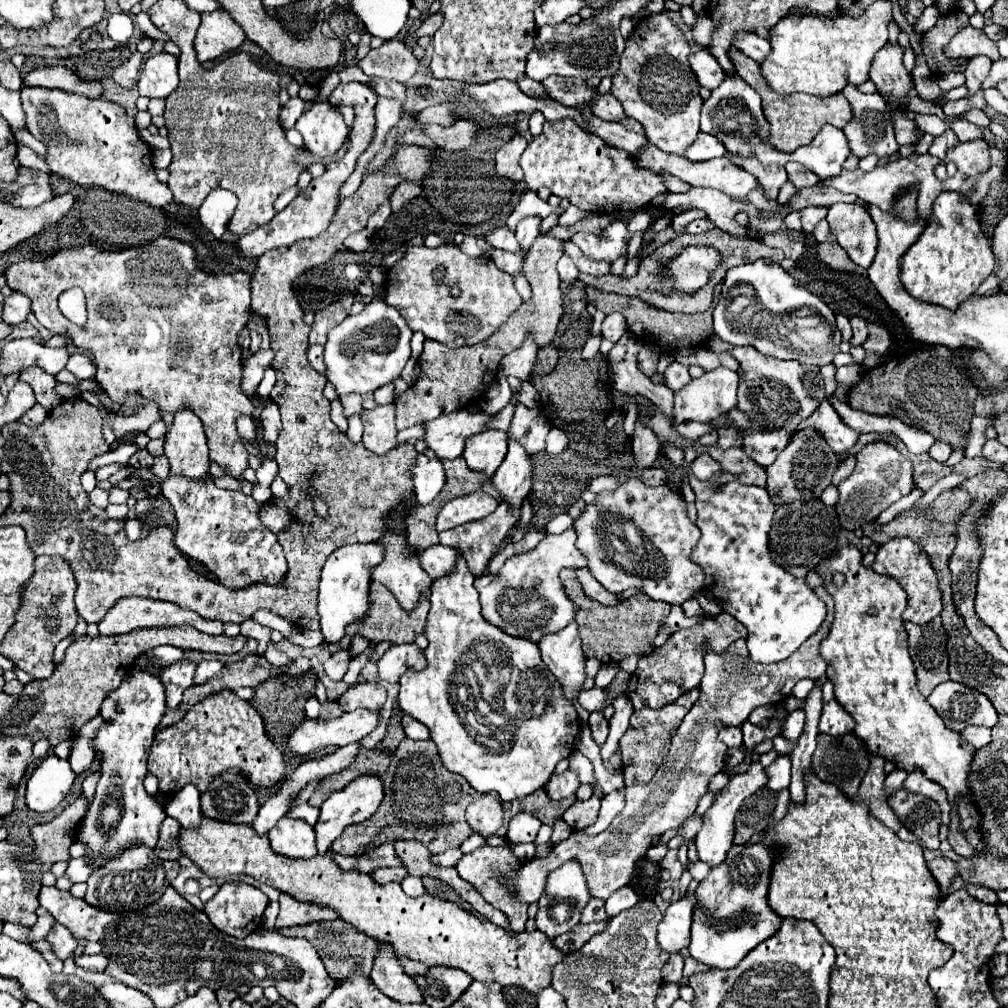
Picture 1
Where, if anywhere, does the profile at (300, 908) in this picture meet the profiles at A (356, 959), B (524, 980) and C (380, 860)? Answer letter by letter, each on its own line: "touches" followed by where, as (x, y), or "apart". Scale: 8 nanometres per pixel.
A: touches (307, 923)
B: touches (311, 903)
C: apart

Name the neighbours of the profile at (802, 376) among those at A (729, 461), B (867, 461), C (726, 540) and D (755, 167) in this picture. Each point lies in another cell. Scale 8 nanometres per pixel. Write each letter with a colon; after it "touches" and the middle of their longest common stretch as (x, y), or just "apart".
A: touches (750, 457)
B: apart
C: apart
D: apart

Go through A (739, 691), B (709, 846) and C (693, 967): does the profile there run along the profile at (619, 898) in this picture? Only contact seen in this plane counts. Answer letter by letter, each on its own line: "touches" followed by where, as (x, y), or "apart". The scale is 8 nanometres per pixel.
A: touches (615, 891)
B: apart
C: apart

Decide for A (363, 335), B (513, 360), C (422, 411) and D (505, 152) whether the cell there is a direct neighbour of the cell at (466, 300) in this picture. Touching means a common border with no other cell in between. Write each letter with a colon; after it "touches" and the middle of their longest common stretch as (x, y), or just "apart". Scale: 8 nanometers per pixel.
A: touches (398, 311)
B: apart
C: touches (475, 343)
D: apart

